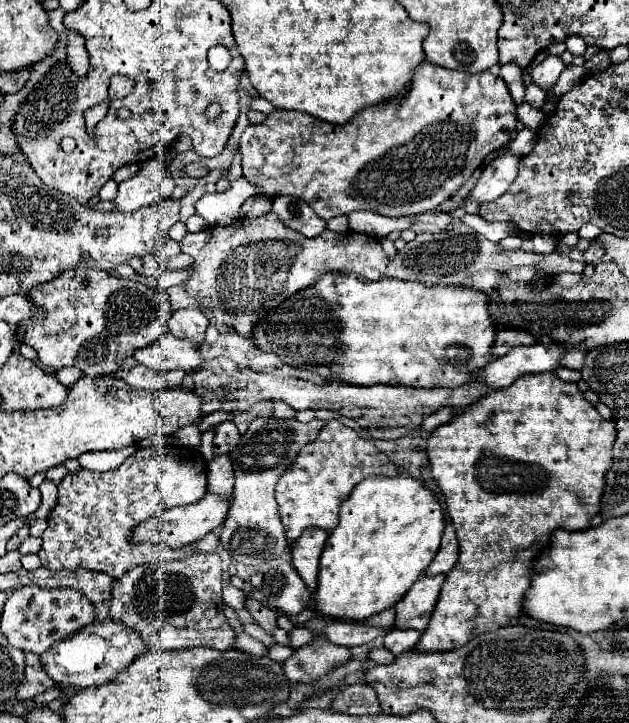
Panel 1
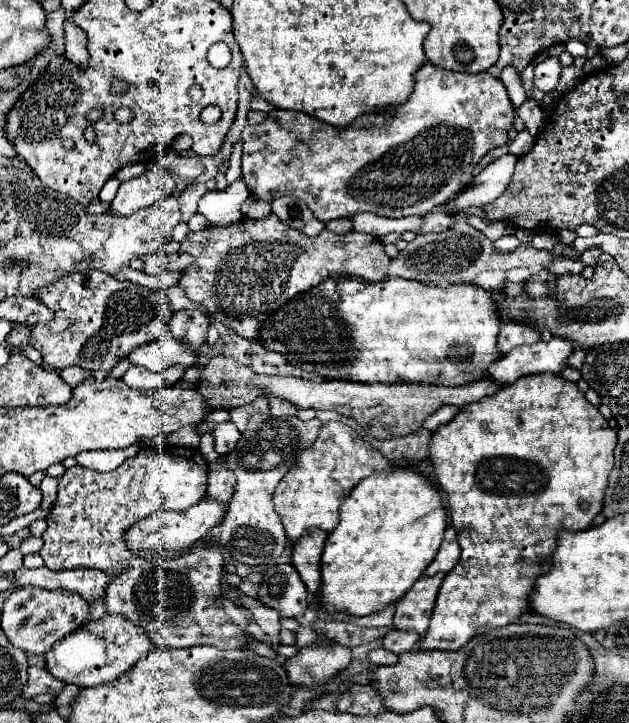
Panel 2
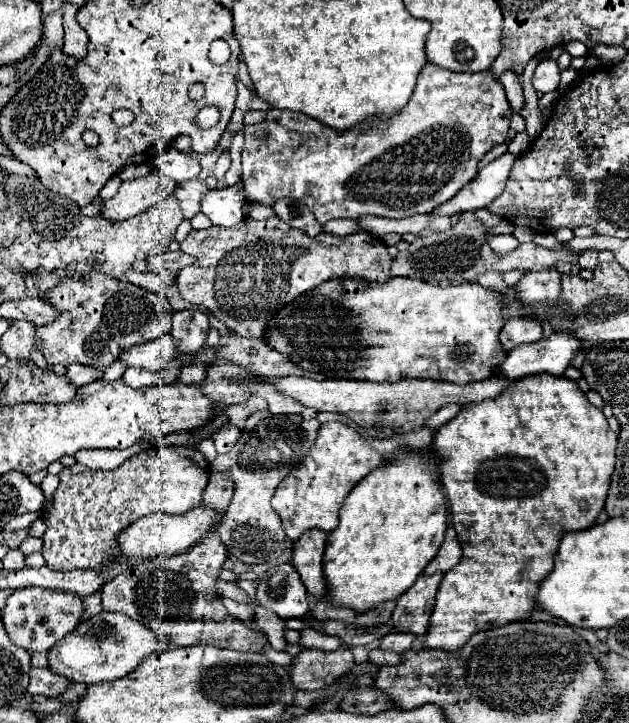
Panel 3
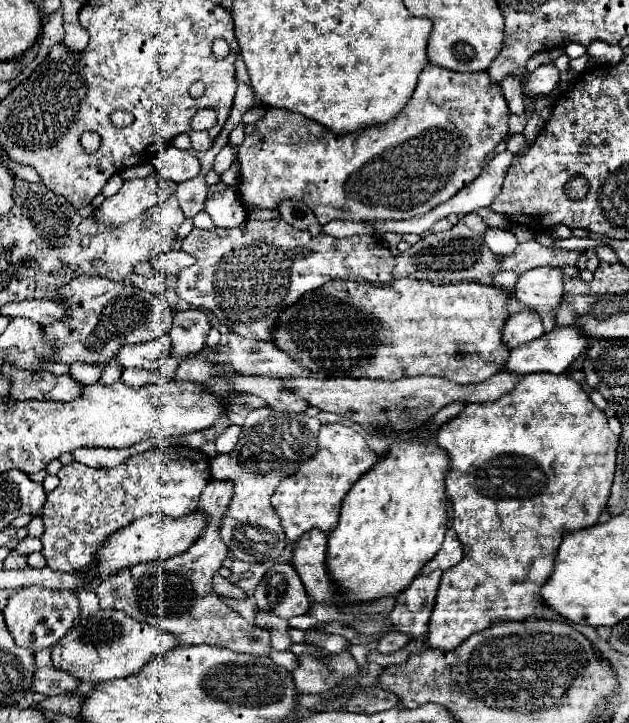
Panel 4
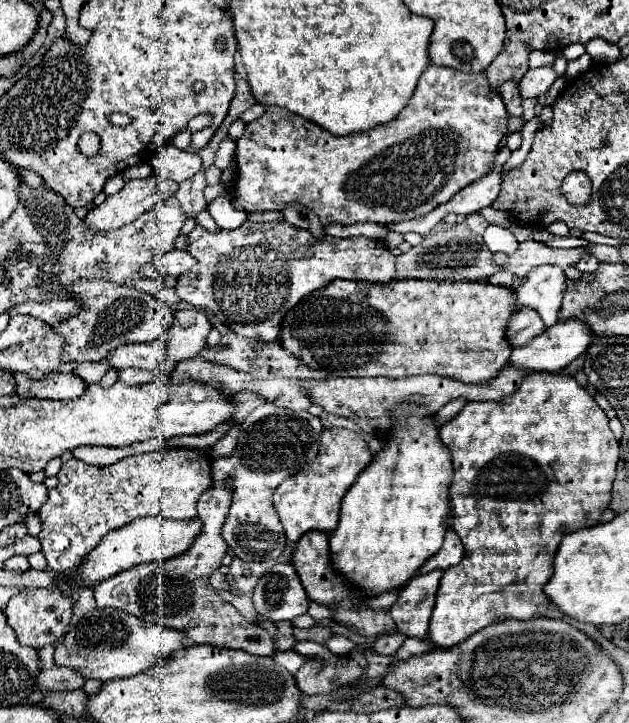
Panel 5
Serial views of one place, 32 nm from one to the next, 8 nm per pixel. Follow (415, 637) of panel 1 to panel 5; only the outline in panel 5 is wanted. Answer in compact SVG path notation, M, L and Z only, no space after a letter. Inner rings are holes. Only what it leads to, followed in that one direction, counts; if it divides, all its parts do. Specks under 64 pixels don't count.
M398 632L386 634L386 636L380 636L374 642L374 650L380 652L380 654L384 654L384 656L392 656L404 644L404 640L406 640L406 636L404 634L398 634Z

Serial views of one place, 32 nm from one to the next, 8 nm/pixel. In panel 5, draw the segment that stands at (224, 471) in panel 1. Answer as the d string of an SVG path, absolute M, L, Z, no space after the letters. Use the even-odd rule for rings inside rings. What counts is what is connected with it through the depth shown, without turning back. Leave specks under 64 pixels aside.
M214 482L204 496L198 500L198 518L204 528L194 544L180 556L170 560L140 564L128 570L118 572L112 578L106 578L96 584L96 602L100 608L120 608L128 614L148 620L150 624L172 628L184 632L188 640L194 644L212 644L234 650L244 650L256 656L272 656L274 644L270 642L270 634L258 626L248 622L231 604L226 604L216 590L210 586L212 570L222 566L222 558L228 548L220 536L224 518L228 514L232 502L232 488L224 482ZM210 556L210 558L208 558Z

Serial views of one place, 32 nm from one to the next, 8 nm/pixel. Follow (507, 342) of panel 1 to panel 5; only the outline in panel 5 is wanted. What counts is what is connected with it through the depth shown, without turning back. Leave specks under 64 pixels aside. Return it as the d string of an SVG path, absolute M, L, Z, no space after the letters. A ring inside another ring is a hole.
M522 308L520 312L516 312L506 328L506 336L508 342L518 348L528 344L532 338L540 336L540 332L544 332L544 322L538 316L538 312L530 310L530 308Z

